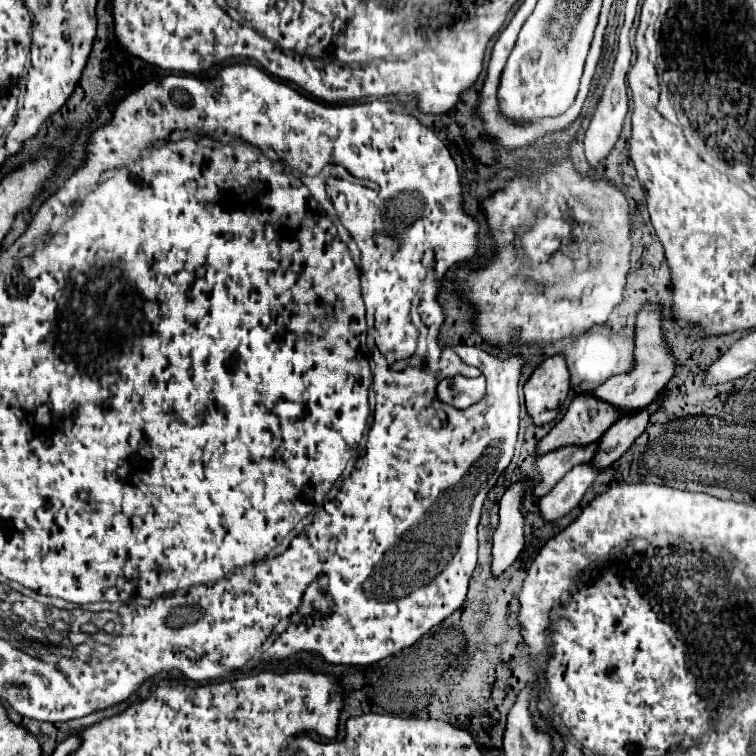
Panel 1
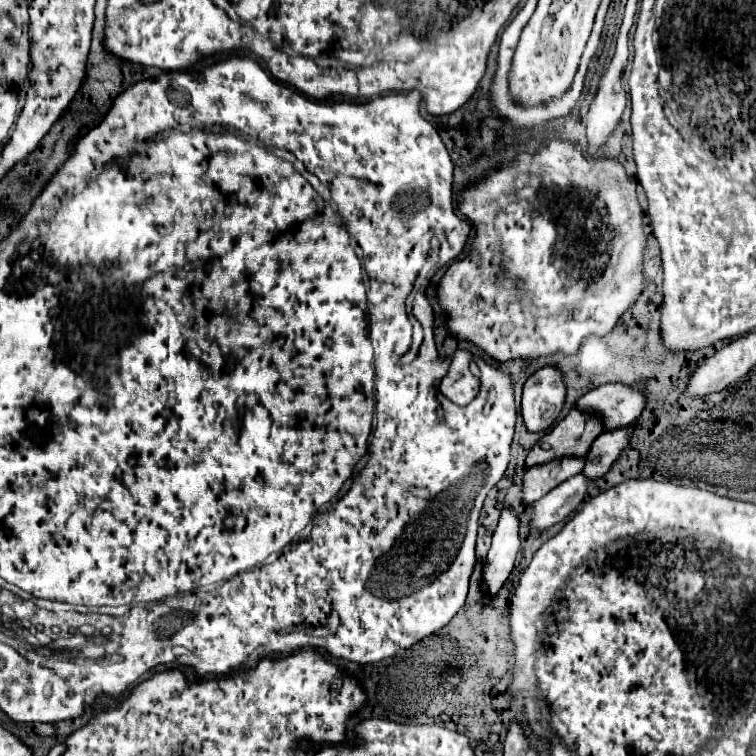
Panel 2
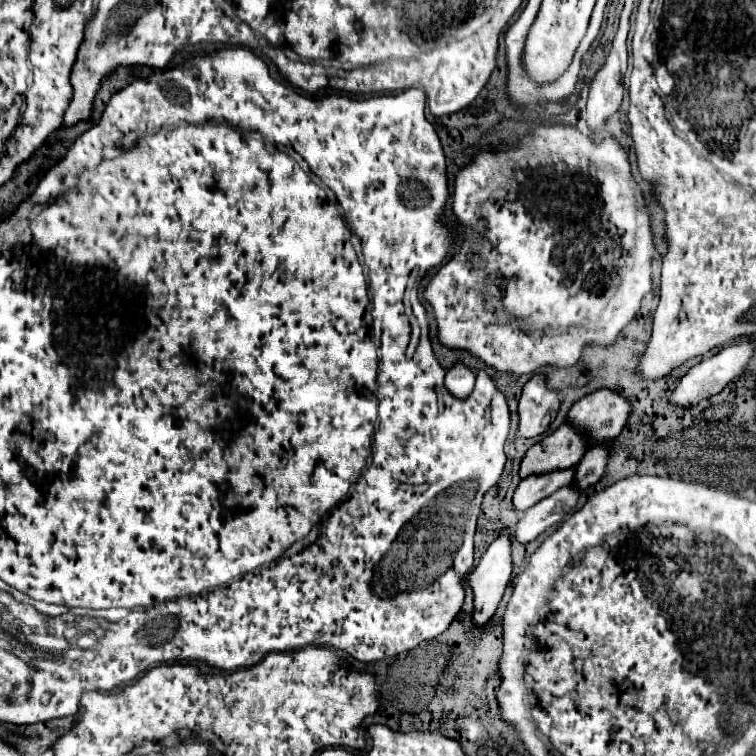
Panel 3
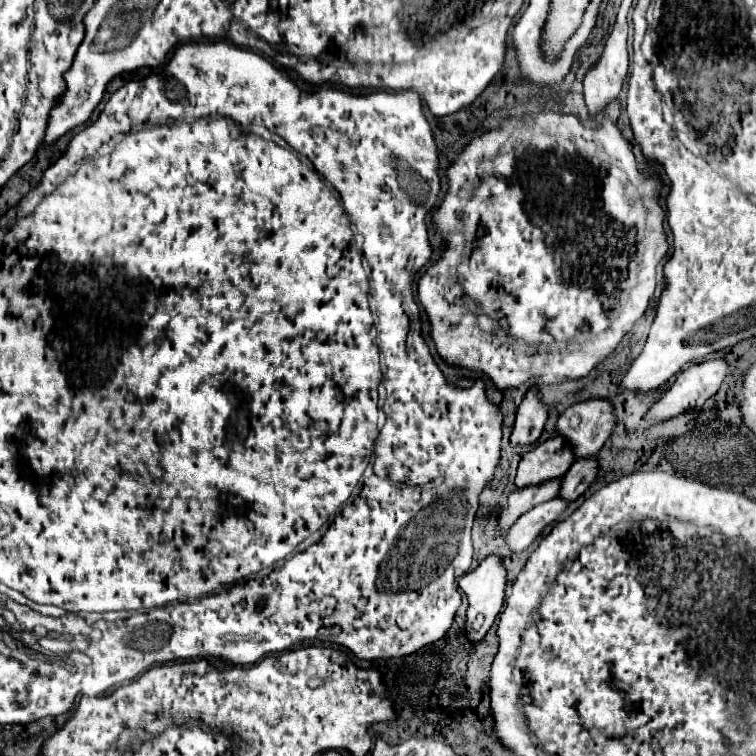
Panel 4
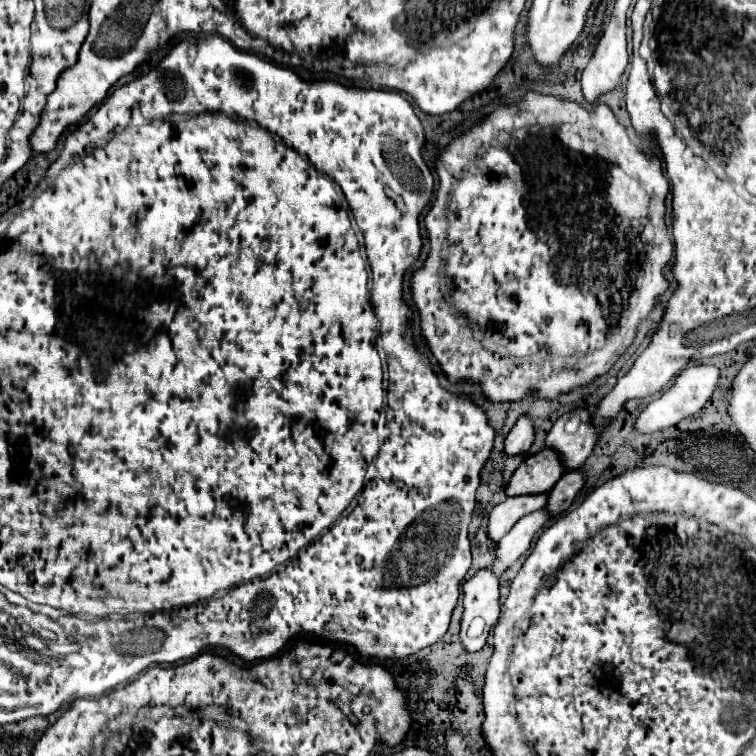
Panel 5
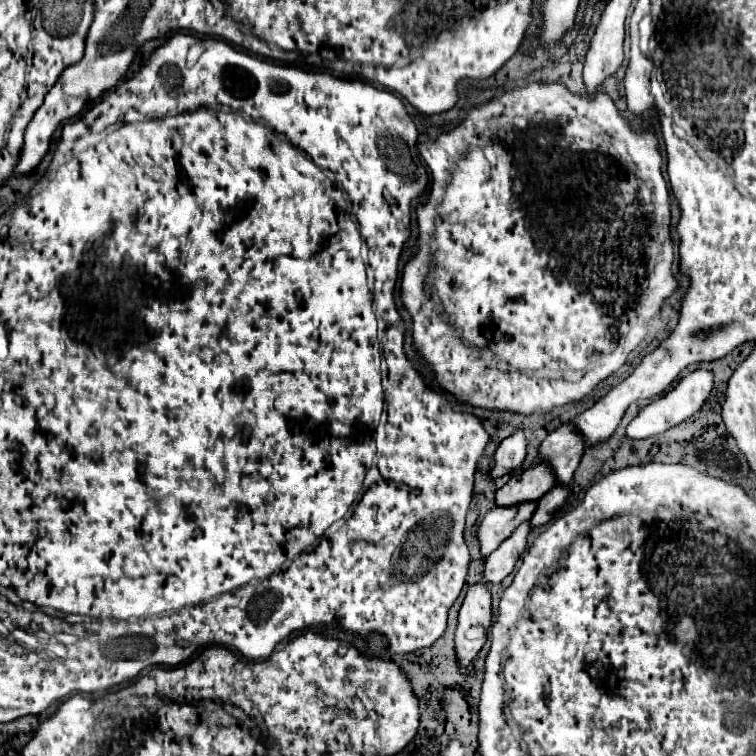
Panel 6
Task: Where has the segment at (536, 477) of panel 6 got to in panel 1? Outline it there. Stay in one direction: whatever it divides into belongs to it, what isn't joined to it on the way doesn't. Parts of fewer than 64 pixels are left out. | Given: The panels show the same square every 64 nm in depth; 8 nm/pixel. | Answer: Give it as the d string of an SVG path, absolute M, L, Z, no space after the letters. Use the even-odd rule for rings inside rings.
M580 394L572 400L564 418L538 442L536 454L548 454L568 444L592 444L618 420L614 406L596 400L592 394Z

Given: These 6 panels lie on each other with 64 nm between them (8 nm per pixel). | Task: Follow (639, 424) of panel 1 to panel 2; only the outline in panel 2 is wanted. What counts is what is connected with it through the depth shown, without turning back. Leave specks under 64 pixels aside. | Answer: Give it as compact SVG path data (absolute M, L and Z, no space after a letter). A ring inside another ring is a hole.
M628 426L628 428L620 428L616 432L600 434L594 440L590 452L586 454L586 464L584 464L582 474L588 476L590 480L602 478L610 470L614 460L620 456L620 452L626 448L630 432L632 432L632 428Z

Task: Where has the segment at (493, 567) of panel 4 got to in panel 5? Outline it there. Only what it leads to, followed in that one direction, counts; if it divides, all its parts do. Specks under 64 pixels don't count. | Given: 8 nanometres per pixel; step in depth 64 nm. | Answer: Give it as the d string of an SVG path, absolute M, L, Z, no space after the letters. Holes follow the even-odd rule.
M480 570L472 580L464 582L464 614L460 622L460 642L466 652L478 652L488 638L488 630L500 614L498 576Z

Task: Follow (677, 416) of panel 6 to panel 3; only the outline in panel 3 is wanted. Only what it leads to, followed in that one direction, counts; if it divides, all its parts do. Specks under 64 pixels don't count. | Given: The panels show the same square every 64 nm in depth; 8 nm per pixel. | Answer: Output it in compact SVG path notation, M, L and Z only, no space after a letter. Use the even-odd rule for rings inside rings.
M742 342L742 344L734 344L734 346L728 346L724 350L720 350L718 354L702 360L700 364L692 366L678 382L678 386L674 388L668 404L672 406L692 406L692 404L698 404L700 400L704 398L710 398L714 394L718 394L732 378L736 378L738 374L742 374L744 366L750 362L752 358L752 344L750 342Z

